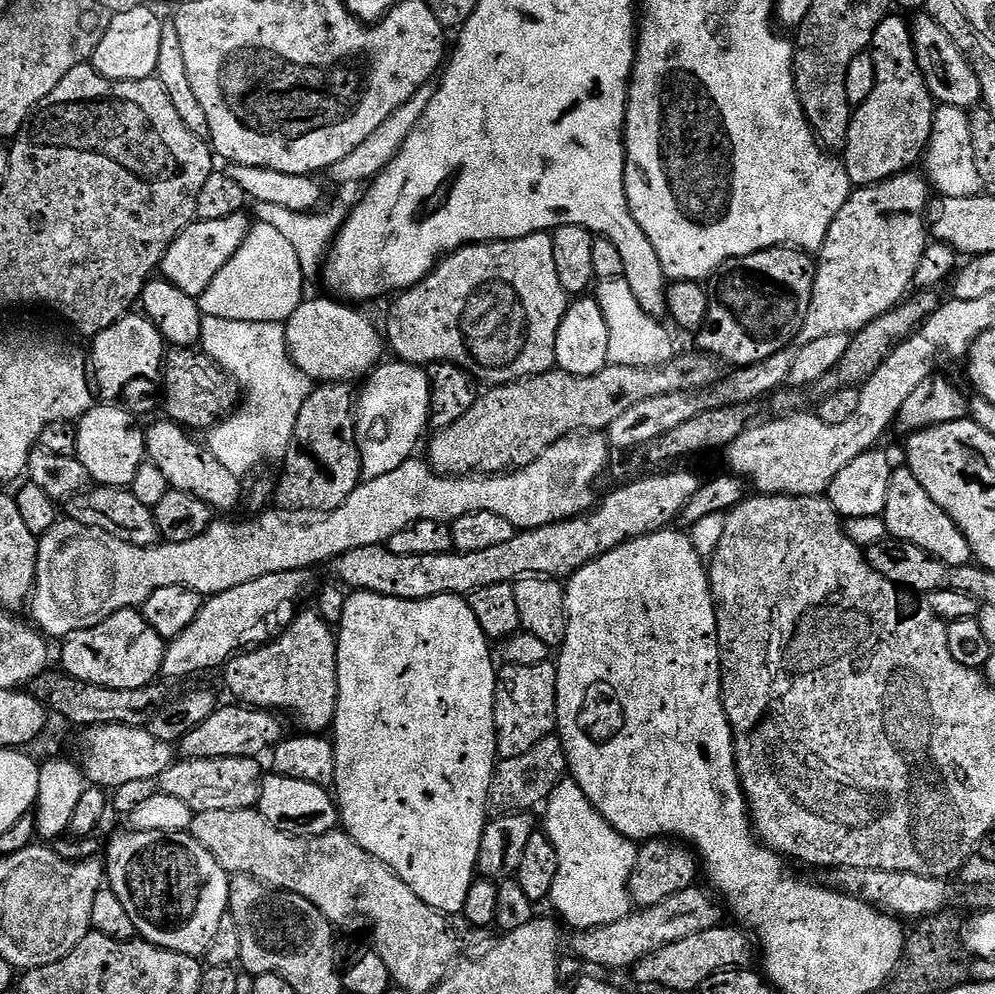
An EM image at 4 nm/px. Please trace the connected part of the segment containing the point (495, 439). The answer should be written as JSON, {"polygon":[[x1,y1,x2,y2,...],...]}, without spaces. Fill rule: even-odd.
{"polygon":[[699,350,688,352,685,356,680,354,673,355,670,362,659,364,656,368,639,368,638,366,622,366,621,364,609,363,608,367,603,368,598,374,590,374,589,376,575,376,569,372,553,370,543,372,540,376,529,376,526,380,515,380,512,384,502,384,492,386,487,389,488,393,481,395,474,402,474,406,470,406,470,410,466,410,466,414,462,414,462,418,458,418,458,422,454,422,448,428,441,428,435,433,436,437,432,440,432,445,429,446,428,452,431,463,446,474,503,474,505,472,515,472,517,468,525,468,530,466,530,462,534,462,542,455,547,448,554,446,554,442,558,442,563,436,579,434,585,430,608,430,612,423,617,421,626,410,633,409,640,402,645,402,650,398,658,398,659,395,674,394,675,392,694,392,702,388,708,388,716,380,721,379,722,371,718,365,717,357,712,354,705,354]]}

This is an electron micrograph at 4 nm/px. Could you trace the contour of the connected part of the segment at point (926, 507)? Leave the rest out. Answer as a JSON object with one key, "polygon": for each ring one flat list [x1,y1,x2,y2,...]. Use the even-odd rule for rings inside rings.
{"polygon":[[897,467,895,471,893,471,890,494,884,507,883,517,888,527,889,537,893,540,905,540,906,542,910,542,914,546,926,550,931,556,936,556,939,560,952,566,962,566,963,564,973,563,972,546,967,537,964,536,960,527,944,513,942,506,938,506,938,502,934,502,934,498,930,498,930,494,926,494,922,482,913,474,911,467,903,467,904,468]]}

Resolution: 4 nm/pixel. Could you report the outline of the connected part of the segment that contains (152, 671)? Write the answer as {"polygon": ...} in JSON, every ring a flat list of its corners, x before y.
{"polygon":[[127,608,93,628,71,632,60,652,63,671,94,686,134,690,153,683,166,664,166,641,145,618,143,611]]}

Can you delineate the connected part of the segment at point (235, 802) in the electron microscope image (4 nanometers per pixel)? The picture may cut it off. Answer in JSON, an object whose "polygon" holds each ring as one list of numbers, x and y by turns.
{"polygon":[[180,758,160,775,160,792,165,796,182,798,182,802,186,802,193,813,256,808,266,775,265,769,260,769,260,763,256,758]]}

